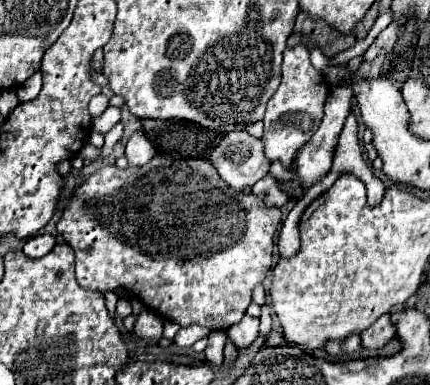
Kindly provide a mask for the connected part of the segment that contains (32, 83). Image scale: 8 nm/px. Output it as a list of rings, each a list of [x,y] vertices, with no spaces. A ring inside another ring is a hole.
[[[36,71],[30,79],[26,79],[22,85],[16,87],[18,99],[20,101],[32,101],[40,93],[40,85],[42,85],[42,75],[40,75],[40,71]]]

